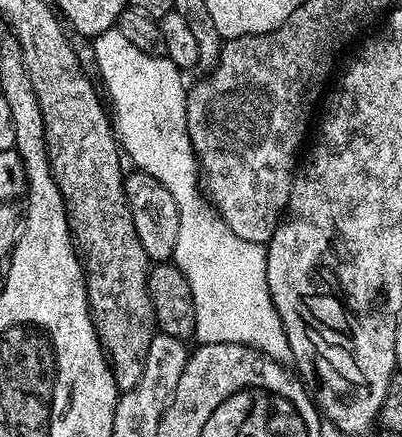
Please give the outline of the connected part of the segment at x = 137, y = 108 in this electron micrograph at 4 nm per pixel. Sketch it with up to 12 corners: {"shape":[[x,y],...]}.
{"shape":[[94,36],[122,154],[173,193],[194,338],[291,350],[267,248],[201,190],[180,68]]}

